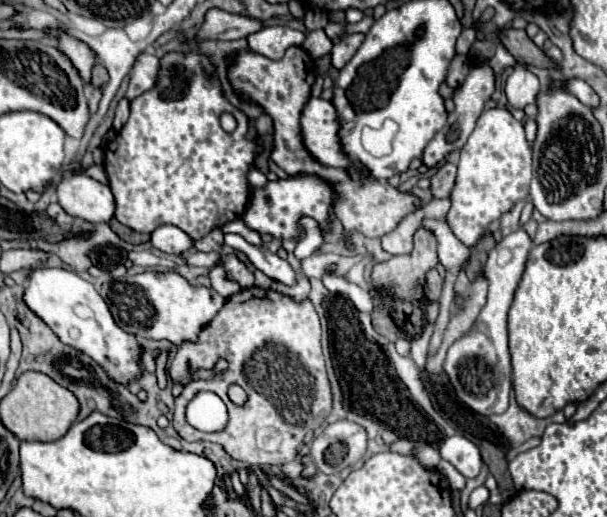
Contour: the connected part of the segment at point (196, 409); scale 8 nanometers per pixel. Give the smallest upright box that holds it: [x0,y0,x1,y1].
[188,393,228,431]

